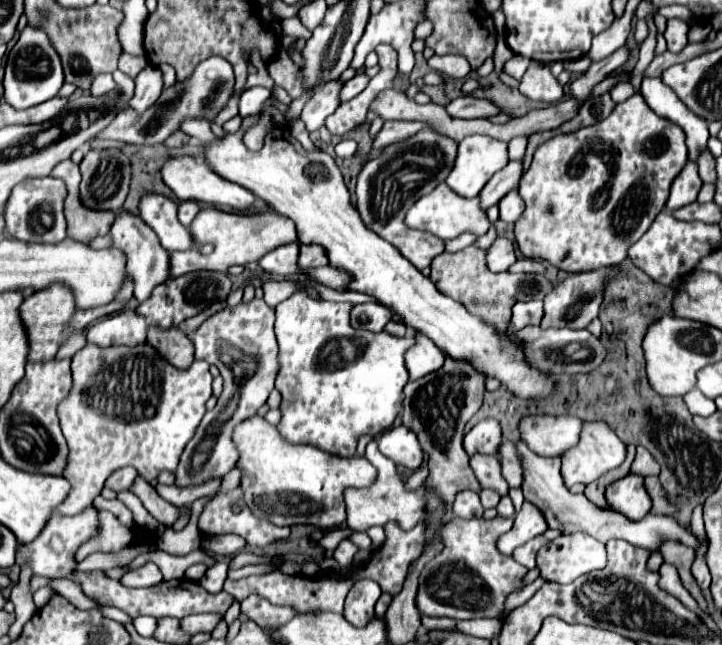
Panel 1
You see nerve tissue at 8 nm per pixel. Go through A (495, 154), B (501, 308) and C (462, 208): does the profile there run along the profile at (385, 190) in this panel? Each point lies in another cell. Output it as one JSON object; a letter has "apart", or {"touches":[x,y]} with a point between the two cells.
{"A":{"touches":[453,163]},"B":{"touches":[436,256]},"C":{"touches":[420,229]}}

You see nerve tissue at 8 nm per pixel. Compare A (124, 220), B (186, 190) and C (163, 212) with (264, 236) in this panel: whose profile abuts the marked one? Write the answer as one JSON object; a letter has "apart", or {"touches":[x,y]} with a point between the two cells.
{"A":{"touches":[168,265]},"B":{"touches":[225,211]},"C":{"touches":[187,248]}}

